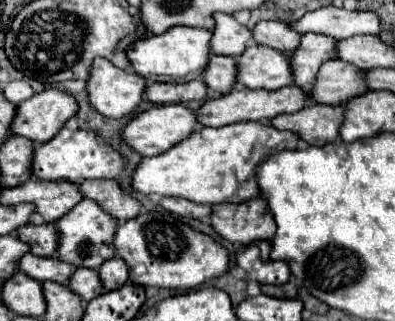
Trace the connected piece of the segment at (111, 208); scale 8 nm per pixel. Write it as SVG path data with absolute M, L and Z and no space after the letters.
M83 181L79 191L85 199L95 201L107 215L117 219L119 223L137 217L141 211L141 203L121 191L117 181Z

